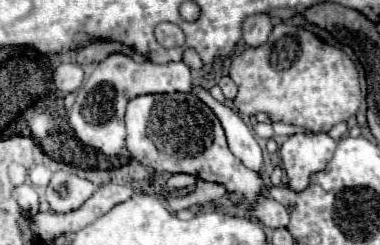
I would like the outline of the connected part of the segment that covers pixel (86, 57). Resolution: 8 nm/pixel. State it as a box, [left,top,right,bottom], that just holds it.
[77,41,145,65]

